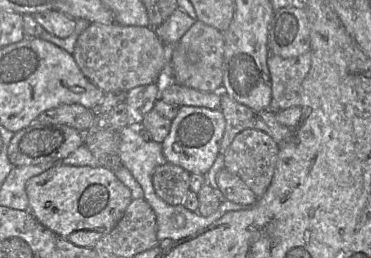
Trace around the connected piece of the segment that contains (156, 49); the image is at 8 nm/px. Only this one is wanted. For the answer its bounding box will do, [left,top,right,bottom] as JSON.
[72,23,170,93]

